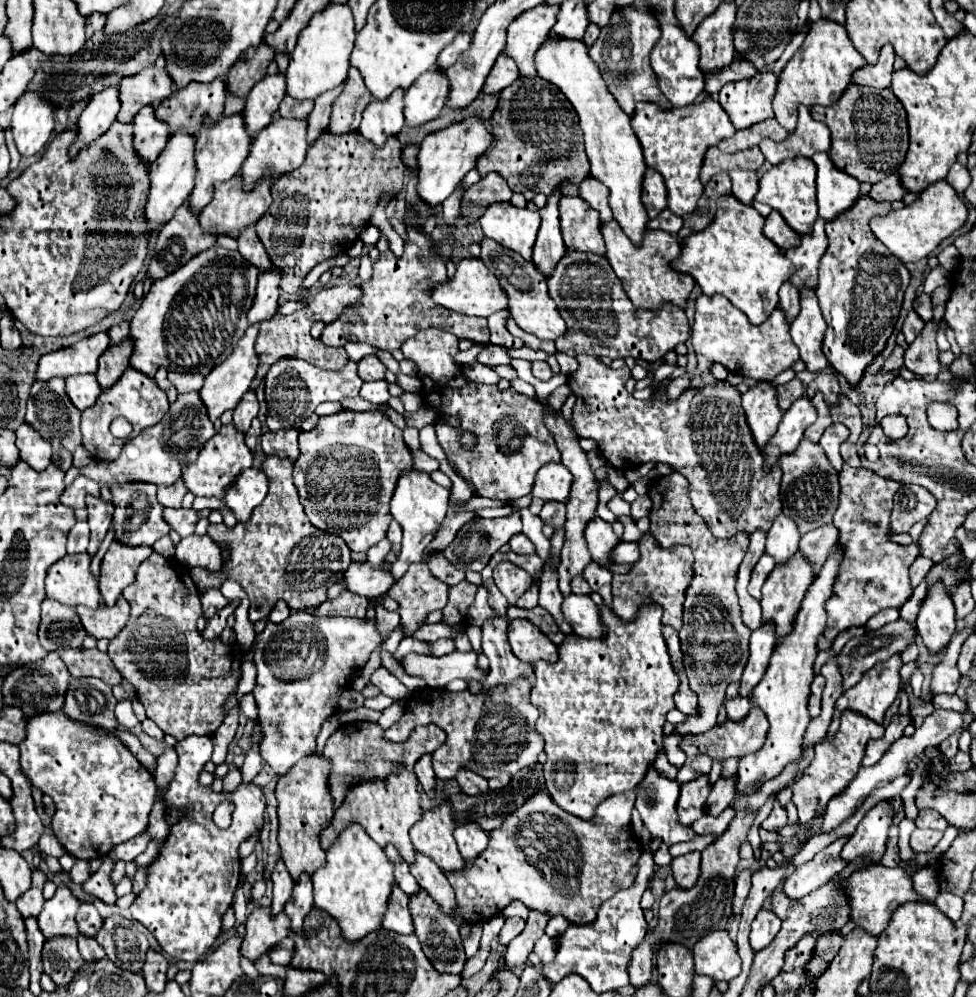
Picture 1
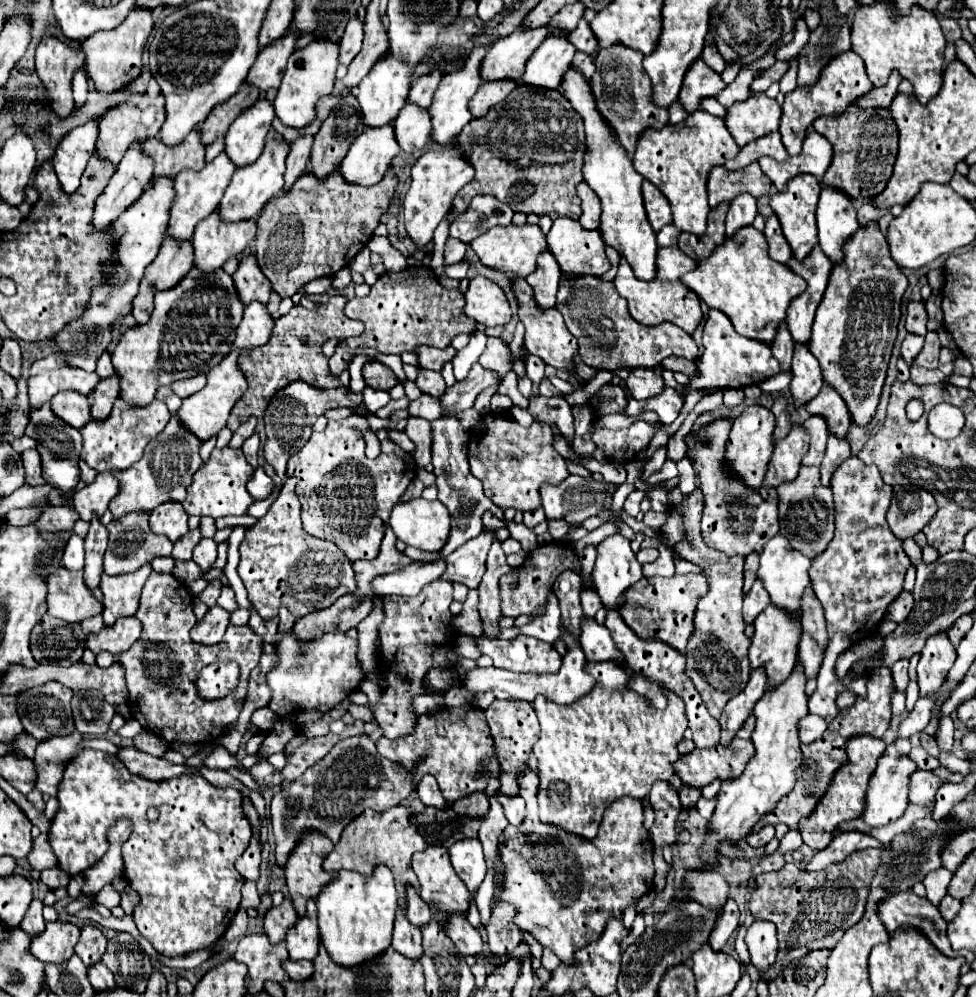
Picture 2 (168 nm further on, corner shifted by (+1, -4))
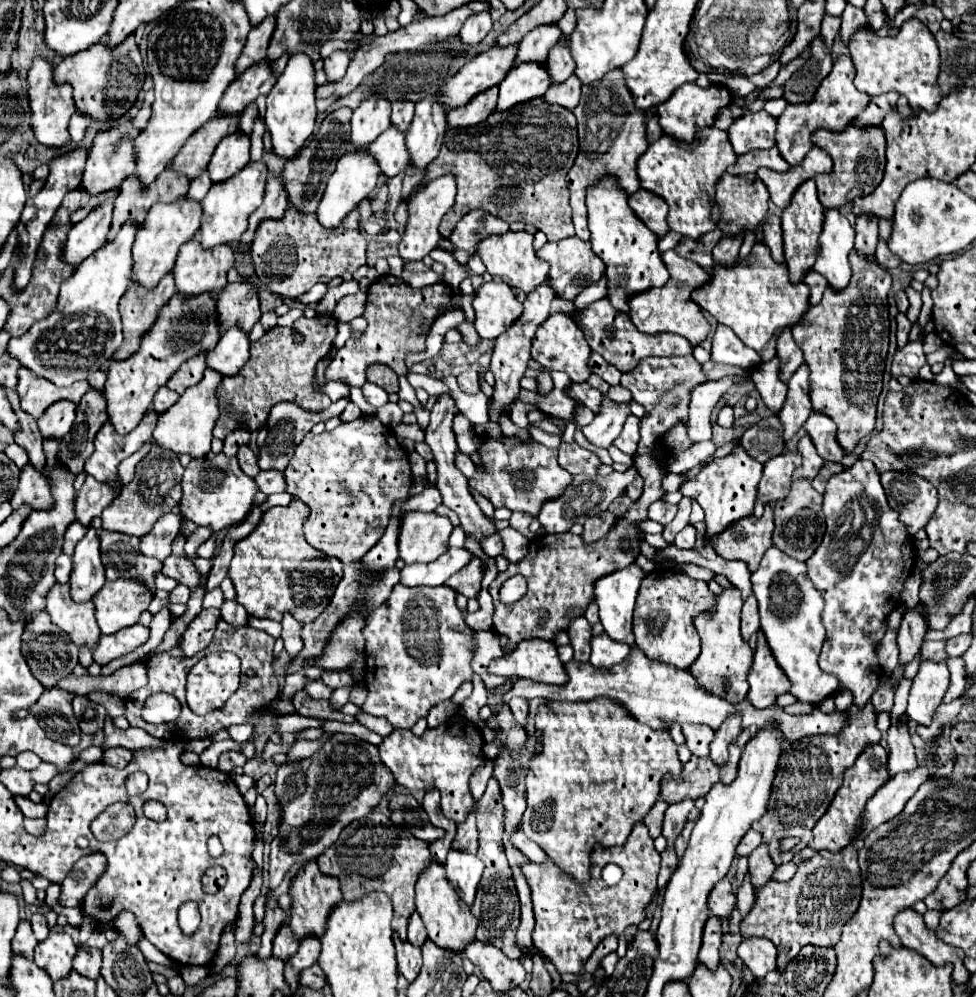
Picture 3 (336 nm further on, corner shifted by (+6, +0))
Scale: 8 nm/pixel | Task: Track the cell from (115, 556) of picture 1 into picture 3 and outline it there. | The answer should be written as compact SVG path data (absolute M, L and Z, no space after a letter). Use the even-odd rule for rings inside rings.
M139 579L107 581L103 589L93 597L101 633L111 635L123 627L135 625L141 611L149 607L151 599L153 597L149 587Z

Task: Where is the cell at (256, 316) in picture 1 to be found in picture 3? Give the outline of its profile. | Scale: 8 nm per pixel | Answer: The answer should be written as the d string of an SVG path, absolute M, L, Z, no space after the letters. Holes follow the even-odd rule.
M241 327L227 329L217 347L207 355L207 367L219 371L221 375L235 375L249 359L251 341Z

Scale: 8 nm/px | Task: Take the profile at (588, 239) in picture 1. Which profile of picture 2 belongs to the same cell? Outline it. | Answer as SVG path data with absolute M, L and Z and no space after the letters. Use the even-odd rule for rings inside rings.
M556 219L550 233L546 235L548 251L554 255L556 263L564 277L580 277L580 275L596 275L600 277L610 269L608 257L604 253L604 241L600 239L598 231L586 231L580 227L578 221L572 219Z

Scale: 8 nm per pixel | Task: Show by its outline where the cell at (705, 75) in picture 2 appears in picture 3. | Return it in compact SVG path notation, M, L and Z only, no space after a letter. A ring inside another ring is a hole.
M695 81L691 83L683 83L679 87L679 91L675 91L675 95L671 95L671 99L667 99L667 103L663 103L663 107L659 107L659 125L663 129L663 133L673 135L677 139L683 141L691 141L691 135L695 135L695 127L709 127L715 121L715 115L727 107L731 103L731 95L727 87L719 87L719 85L709 85L709 87L699 87Z

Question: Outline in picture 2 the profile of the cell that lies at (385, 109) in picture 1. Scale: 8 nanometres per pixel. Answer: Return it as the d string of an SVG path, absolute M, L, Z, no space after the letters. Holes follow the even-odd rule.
M392 123L378 129L366 127L348 149L348 155L340 165L340 175L344 175L344 181L348 183L364 187L376 185L398 151L400 147L396 145Z

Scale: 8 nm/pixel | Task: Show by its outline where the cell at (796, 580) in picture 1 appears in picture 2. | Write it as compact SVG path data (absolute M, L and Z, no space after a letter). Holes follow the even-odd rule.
M768 605L764 613L760 613L760 617L754 621L756 633L752 639L752 647L750 647L750 667L758 669L762 667L766 671L768 677L768 689L778 687L780 683L784 683L788 679L788 675L792 673L794 665L796 665L796 653L798 653L798 641L800 641L800 623L798 619L792 615L788 615L786 611Z

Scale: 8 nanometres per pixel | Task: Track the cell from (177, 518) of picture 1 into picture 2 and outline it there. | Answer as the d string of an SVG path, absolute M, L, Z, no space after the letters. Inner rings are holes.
M198 529L188 531L188 533L174 545L172 559L176 559L176 561L190 561L190 559L192 559L192 551L194 551L194 547L198 545L198 541L200 541L200 531L198 531Z

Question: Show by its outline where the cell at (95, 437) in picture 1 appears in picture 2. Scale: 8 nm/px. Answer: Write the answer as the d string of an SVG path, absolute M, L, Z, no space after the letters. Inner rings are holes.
M116 399L114 409L106 421L90 421L86 427L82 427L84 447L82 447L82 459L96 471L122 471L132 467L132 463L142 459L144 447L168 425L170 411L166 403L154 399L146 409L132 409L122 399Z

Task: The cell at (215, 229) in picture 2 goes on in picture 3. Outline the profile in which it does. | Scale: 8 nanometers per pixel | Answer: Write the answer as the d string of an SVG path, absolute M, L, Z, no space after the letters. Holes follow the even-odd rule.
M195 237L183 243L173 273L177 291L199 295L203 291L219 291L227 283L225 275L235 261L235 251L229 243L205 249Z

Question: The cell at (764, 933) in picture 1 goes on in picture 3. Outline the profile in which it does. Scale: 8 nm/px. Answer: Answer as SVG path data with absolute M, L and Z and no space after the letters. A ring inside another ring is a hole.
M745 937L737 953L757 979L765 977L769 971L775 969L777 947L765 937Z

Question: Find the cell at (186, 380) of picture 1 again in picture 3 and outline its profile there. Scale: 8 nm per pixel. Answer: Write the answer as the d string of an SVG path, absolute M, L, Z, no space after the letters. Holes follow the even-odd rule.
M197 355L187 363L183 363L183 367L169 379L167 387L177 393L183 393L187 387L197 385L201 381L203 371L205 371L205 355Z

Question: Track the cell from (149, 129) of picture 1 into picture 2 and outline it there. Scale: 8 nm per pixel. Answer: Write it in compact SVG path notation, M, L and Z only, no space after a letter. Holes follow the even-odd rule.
M136 143L128 149L120 161L110 183L96 199L92 227L94 231L104 231L114 223L148 187L152 179L152 159L142 153L142 147Z

